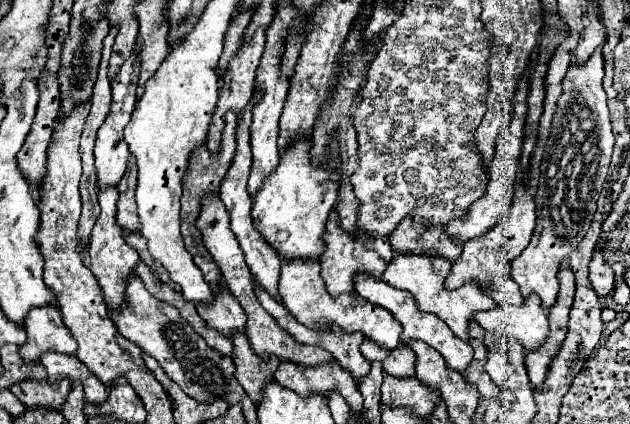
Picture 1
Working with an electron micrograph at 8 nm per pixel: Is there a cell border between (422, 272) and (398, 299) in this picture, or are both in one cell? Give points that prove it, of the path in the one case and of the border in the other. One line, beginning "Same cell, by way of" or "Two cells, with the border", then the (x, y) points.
Two cells, with the border (382, 277), (394, 288), (410, 292), (416, 299), (418, 308), (438, 316), (459, 339), (468, 341)

